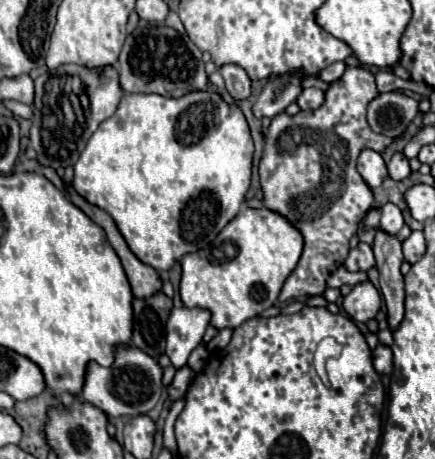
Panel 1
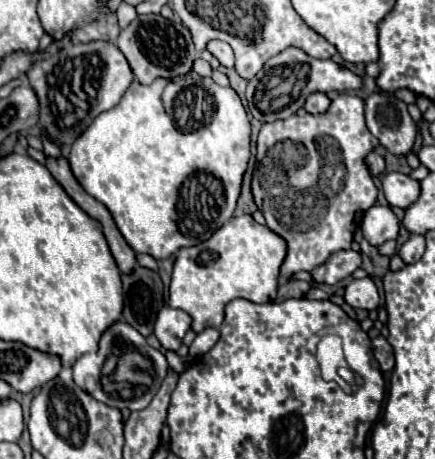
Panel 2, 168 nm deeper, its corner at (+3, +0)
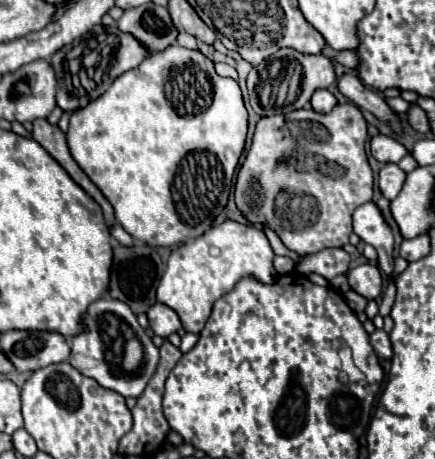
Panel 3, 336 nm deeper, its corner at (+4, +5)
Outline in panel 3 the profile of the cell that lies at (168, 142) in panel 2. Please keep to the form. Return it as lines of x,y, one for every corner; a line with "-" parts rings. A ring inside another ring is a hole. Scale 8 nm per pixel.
176,43
176,45
170,45
168,49
164,49
164,53
150,53
136,69
130,69
128,73
122,73
120,77
116,77
116,81
112,81
110,89
106,93
102,93
96,101
90,101
84,109
76,109
76,113
72,113
70,119
72,119
72,123
70,123
70,129
66,135
68,135
68,147
70,147
72,157
84,169
84,173
94,181
94,185
104,193
104,197
114,207
116,221
134,239
148,243
152,247
170,247
170,245
176,245
176,243
182,243
186,239
206,233
212,227
212,221
222,213
222,209
228,201
230,189
232,189
234,169
244,151
246,129
248,129
248,111
244,107
242,91
240,91
238,83
230,77
220,77
214,71
214,63
208,57
204,57
202,51
184,49

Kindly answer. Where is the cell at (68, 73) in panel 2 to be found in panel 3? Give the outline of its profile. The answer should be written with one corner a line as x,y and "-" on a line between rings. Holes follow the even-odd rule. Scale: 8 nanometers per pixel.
96,25
92,31
88,31
74,43
56,51
50,59
58,77
58,107
62,107
64,111
76,111
88,105
92,99
100,97
118,75
138,67
146,57
148,49
144,49
144,45
140,45
140,41
132,37
132,33
120,33
116,25

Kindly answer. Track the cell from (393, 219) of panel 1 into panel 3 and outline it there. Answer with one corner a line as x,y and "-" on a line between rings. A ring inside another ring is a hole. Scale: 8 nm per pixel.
370,201
360,205
354,215
352,215
352,225
354,233
364,241
370,243
378,251
378,265
380,269
394,279
394,257
392,257
392,247
394,247
394,237
390,227
386,225
382,213
378,207

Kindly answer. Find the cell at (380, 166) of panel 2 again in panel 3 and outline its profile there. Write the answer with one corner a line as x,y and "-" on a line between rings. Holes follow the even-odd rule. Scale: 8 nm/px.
382,133
372,137
370,151
372,151
372,157
376,157
380,163
398,163
408,153
398,139

